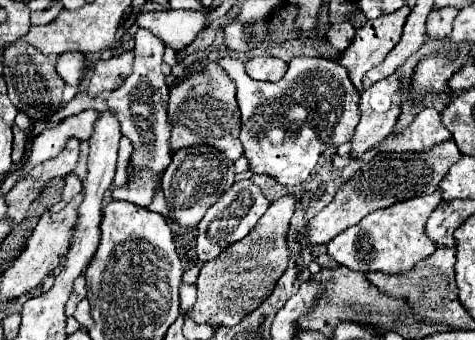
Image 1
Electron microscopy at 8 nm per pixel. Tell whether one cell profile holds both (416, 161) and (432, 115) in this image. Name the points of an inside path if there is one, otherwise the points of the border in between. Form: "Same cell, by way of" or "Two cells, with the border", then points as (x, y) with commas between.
Two cells, with the border (381, 152), (426, 152), (427, 150), (430, 150), (433, 146), (436, 146), (441, 142), (446, 142), (447, 140), (452, 139)

